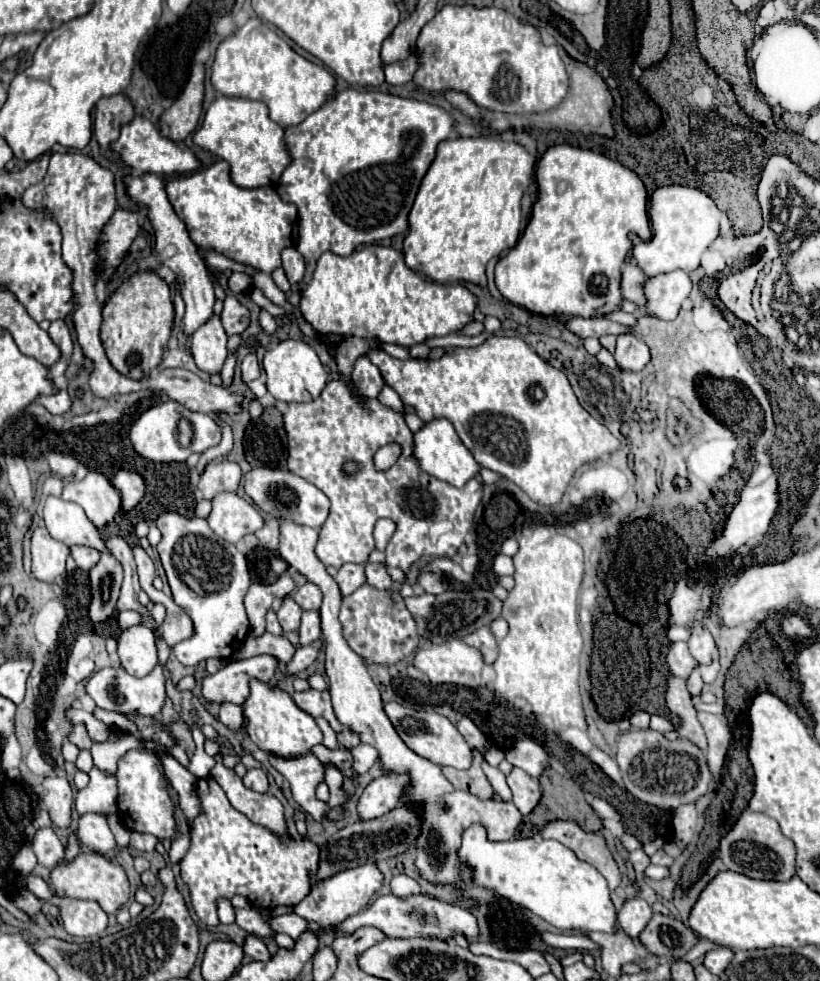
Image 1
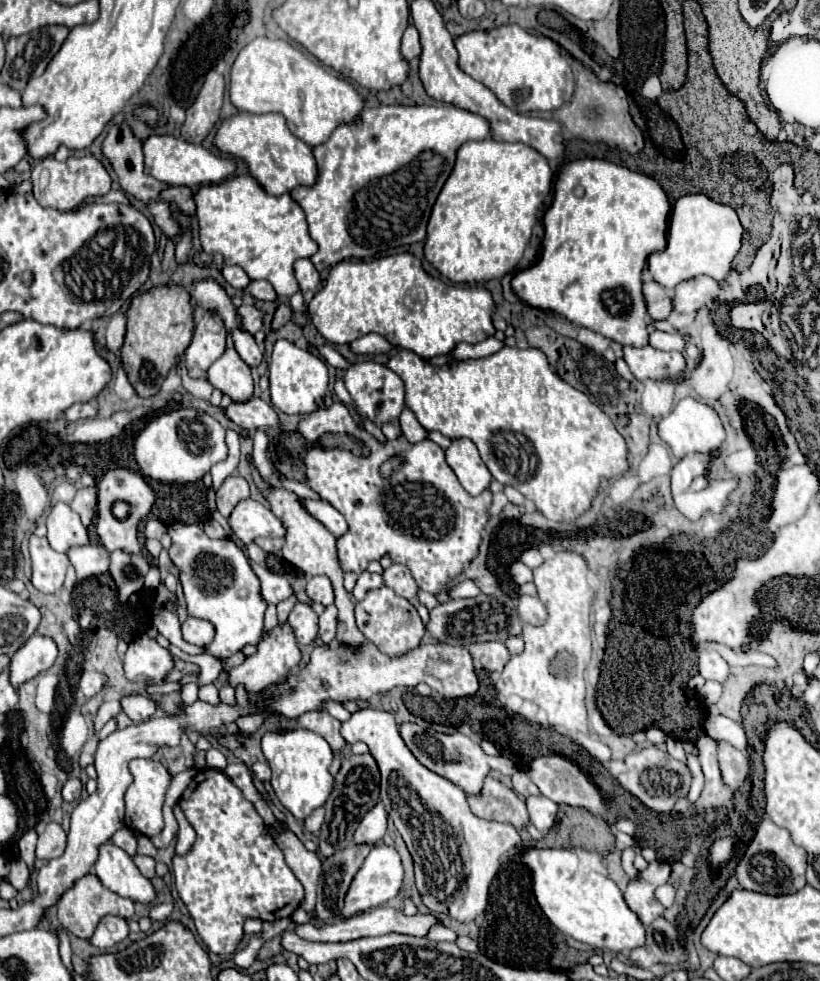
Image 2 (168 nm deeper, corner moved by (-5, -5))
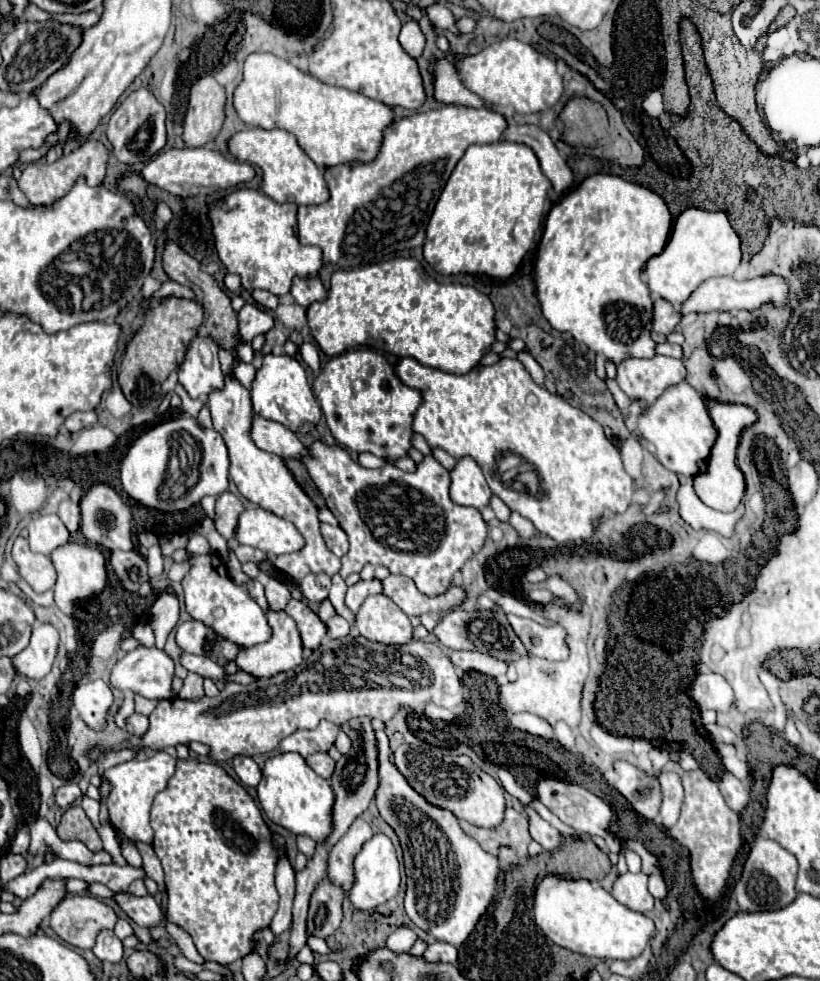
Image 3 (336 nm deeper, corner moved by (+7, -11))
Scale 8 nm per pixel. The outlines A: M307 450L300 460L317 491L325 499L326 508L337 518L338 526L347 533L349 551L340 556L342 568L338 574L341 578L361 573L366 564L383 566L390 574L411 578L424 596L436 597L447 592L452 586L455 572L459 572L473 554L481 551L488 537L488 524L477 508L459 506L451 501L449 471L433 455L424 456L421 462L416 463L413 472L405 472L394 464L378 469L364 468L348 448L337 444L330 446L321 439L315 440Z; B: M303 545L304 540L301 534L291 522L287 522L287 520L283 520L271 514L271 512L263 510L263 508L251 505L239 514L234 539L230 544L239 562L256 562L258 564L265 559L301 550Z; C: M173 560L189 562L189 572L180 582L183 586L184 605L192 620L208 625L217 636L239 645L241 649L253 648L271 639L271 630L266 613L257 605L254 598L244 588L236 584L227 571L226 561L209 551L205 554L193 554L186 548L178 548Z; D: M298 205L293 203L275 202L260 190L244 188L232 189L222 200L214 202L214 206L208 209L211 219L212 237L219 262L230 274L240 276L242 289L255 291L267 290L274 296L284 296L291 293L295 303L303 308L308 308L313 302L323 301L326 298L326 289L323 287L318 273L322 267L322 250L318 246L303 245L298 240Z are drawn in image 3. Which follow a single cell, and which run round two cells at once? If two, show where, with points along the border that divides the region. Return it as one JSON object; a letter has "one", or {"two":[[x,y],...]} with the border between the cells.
{"A":"one","B":{"two":[[233,542],[262,549],[269,558]]},"C":"one","D":{"two":[[317,275],[296,275],[290,283],[290,291]]}}

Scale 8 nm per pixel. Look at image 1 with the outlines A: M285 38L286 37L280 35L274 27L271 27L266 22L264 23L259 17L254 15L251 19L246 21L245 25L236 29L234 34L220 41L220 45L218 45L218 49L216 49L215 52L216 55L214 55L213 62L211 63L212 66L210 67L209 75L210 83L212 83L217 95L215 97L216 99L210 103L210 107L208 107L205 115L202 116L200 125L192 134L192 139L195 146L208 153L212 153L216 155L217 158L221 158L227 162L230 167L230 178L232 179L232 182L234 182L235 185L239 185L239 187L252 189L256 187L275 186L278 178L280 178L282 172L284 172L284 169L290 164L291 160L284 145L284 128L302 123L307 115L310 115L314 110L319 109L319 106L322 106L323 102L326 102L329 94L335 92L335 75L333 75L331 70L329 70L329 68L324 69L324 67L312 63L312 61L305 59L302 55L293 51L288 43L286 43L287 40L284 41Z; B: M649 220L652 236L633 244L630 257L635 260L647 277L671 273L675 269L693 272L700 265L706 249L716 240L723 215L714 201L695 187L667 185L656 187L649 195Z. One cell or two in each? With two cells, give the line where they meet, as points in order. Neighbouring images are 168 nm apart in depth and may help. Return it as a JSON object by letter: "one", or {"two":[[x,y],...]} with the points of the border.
{"A":{"two":[[217,95],[221,93],[261,100],[268,109],[268,115],[283,128]]},"B":"one"}

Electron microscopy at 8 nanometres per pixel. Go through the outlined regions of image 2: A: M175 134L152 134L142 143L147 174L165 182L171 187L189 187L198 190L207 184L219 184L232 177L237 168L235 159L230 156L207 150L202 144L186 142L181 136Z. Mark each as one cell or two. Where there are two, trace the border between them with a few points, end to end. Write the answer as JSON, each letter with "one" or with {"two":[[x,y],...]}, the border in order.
{"A":"one"}

